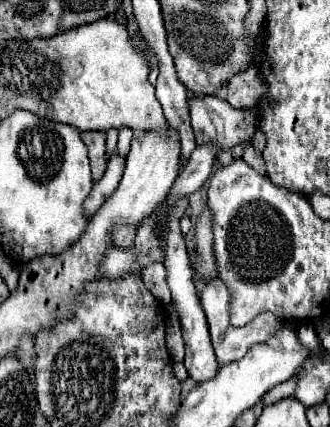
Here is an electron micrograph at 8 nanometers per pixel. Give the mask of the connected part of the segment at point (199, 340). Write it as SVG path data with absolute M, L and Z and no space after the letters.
M182 197L178 201L176 213L168 217L170 223L170 235L166 235L166 259L164 259L164 267L166 267L166 279L172 291L172 303L176 305L176 311L180 315L180 323L182 323L182 335L184 335L184 343L186 343L186 357L184 357L184 365L188 369L190 379L194 381L206 381L212 379L218 371L218 361L214 355L214 347L210 343L210 333L206 327L206 315L200 307L198 295L196 295L196 287L192 281L192 267L190 267L190 259L186 253L186 245L184 245L184 237L180 231L180 217L184 215L184 209L188 207L188 199Z

